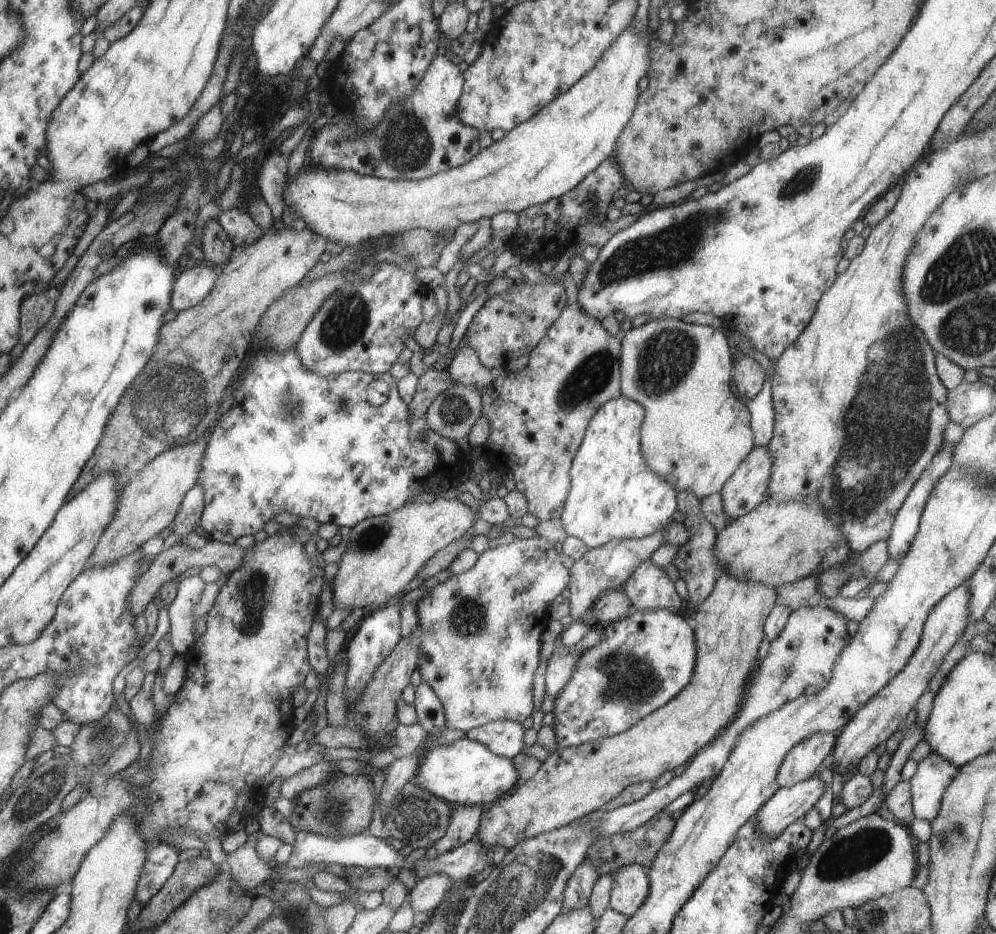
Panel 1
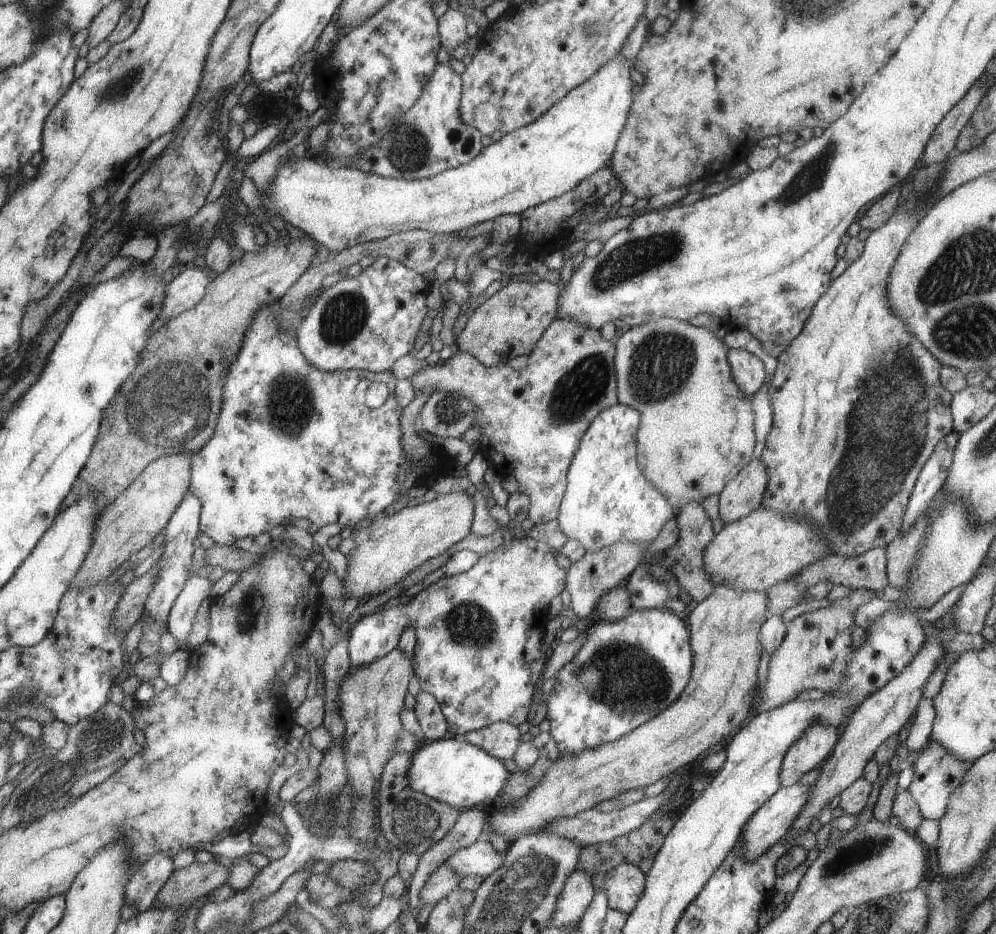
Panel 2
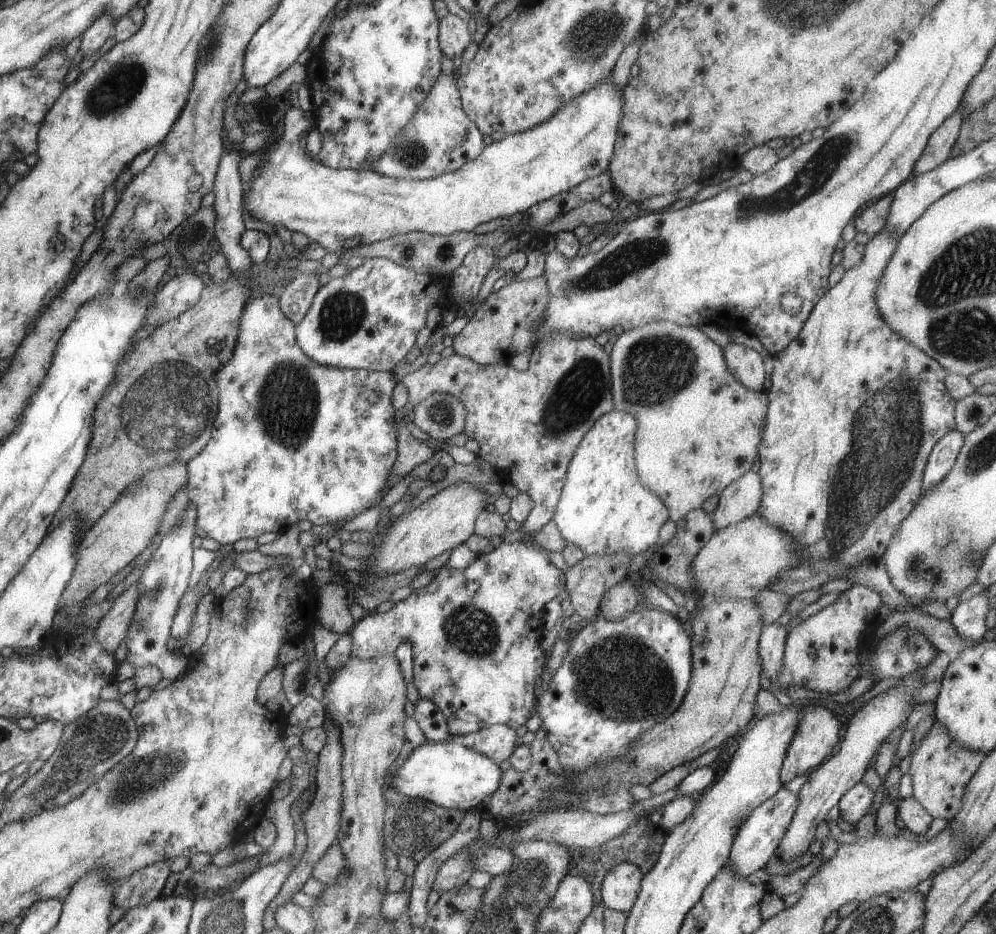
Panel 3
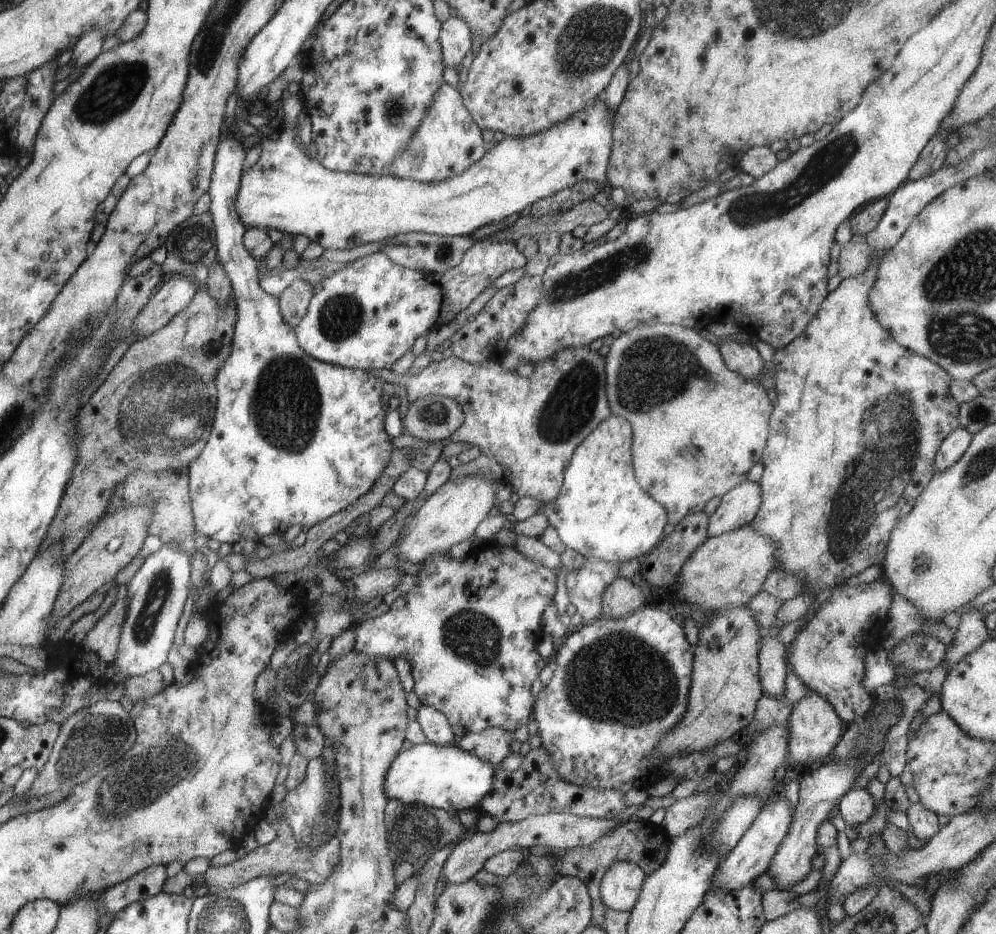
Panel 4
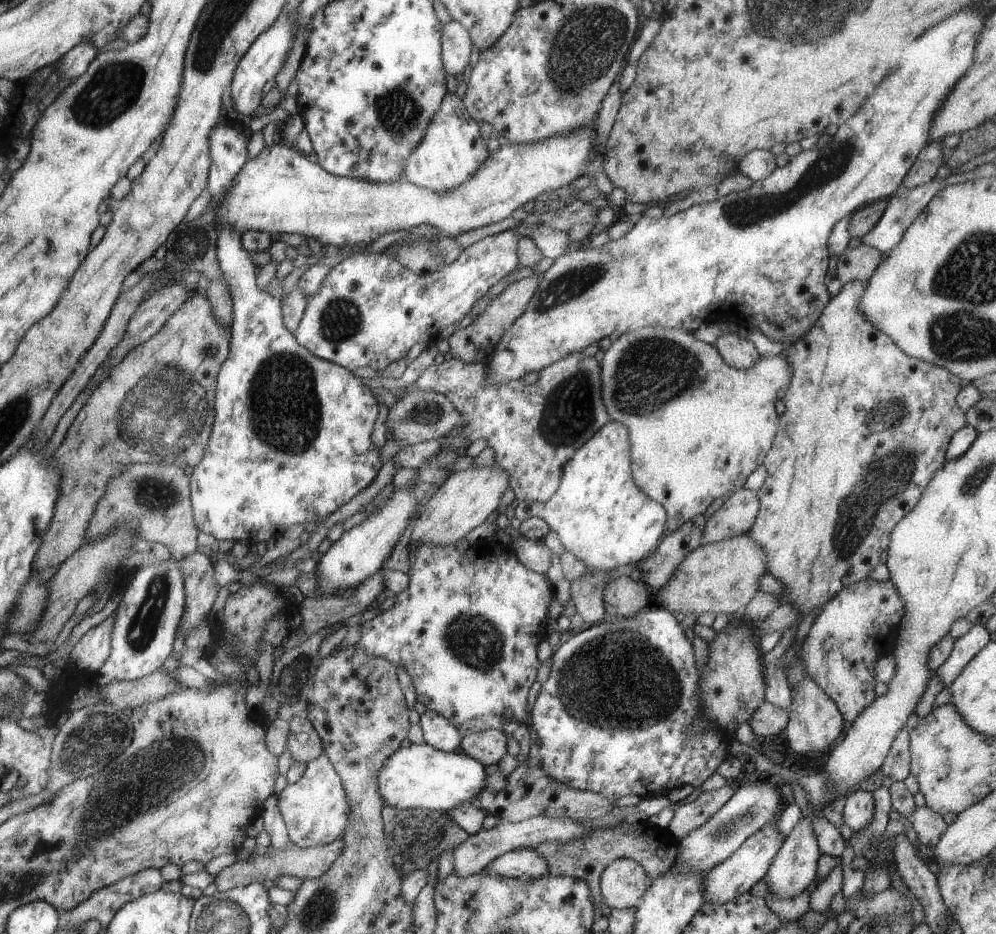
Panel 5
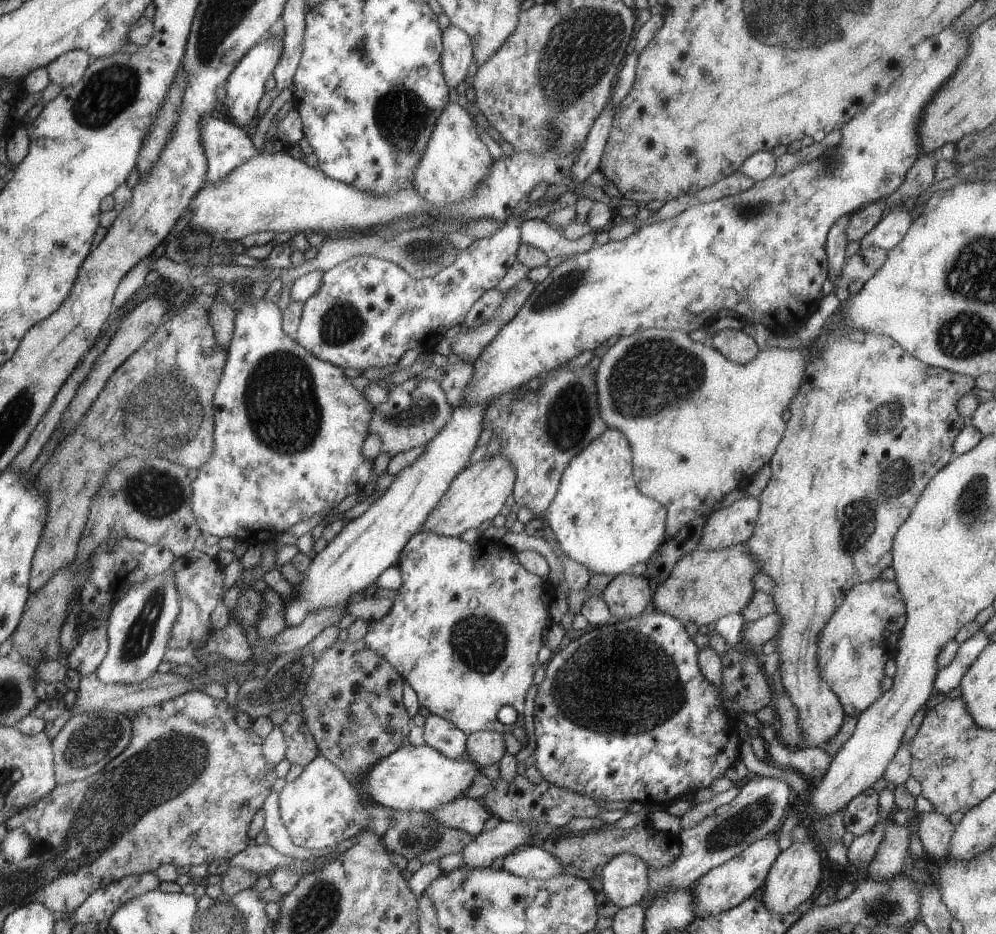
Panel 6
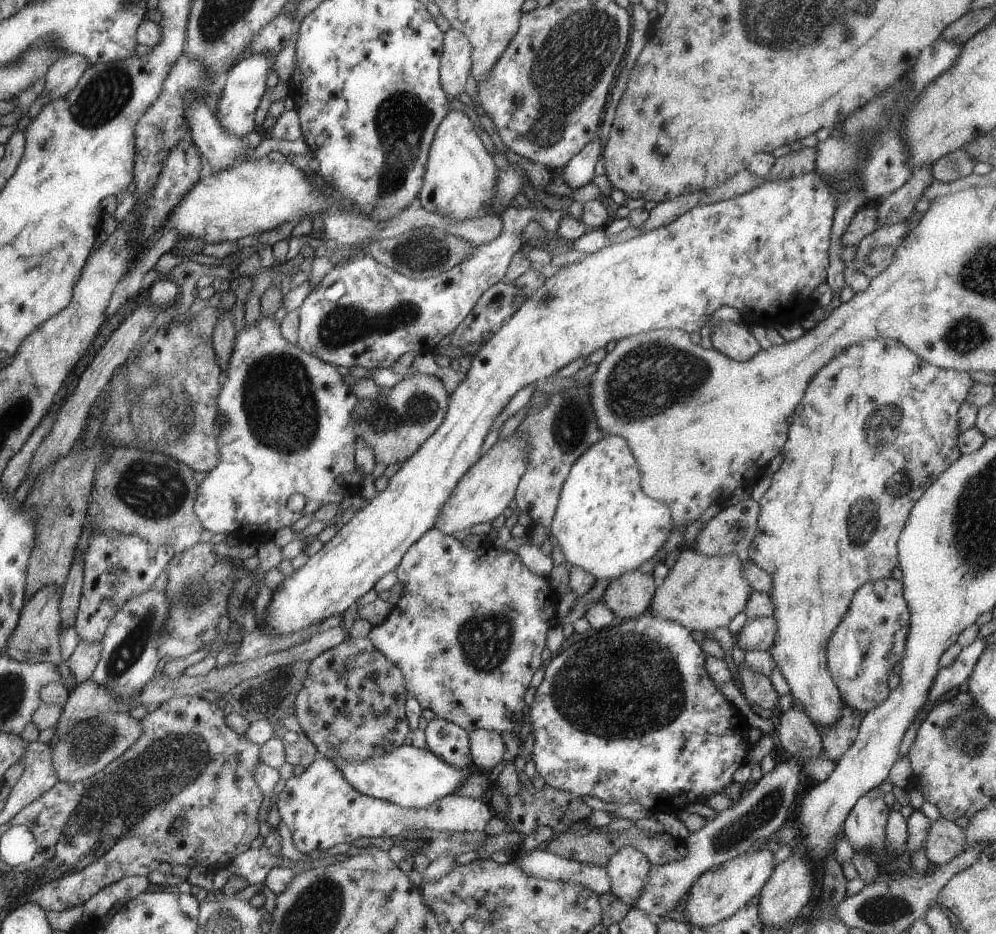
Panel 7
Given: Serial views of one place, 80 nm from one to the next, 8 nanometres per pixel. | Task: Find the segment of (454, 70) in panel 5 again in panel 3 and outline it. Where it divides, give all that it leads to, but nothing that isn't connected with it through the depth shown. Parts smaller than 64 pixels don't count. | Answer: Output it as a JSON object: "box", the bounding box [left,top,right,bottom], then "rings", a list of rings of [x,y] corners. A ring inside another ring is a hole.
{"box":[441,13,473,59],"rings":[[[449,13],[441,20],[442,52],[450,59],[462,56],[473,37],[468,30],[468,23]]]}

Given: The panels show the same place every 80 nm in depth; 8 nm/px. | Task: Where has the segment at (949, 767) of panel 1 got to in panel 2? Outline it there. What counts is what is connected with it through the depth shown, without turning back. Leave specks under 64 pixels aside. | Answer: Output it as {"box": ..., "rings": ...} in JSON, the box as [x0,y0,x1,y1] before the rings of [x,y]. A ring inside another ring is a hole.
{"box":[910,739,972,820],"rings":[[[930,739],[922,748],[916,761],[913,762],[914,776],[910,785],[910,794],[918,803],[921,815],[924,818],[940,820],[947,811],[950,795],[964,780],[965,774],[970,770],[972,761],[963,761],[956,758],[946,747],[936,739]]]}

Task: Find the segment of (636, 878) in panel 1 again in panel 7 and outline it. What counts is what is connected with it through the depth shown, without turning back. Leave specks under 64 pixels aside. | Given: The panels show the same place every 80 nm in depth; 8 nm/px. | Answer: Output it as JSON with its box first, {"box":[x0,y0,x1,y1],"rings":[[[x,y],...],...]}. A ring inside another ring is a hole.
{"box":[607,847,653,907],"rings":[[[624,847],[615,852],[607,862],[607,873],[611,878],[611,892],[613,896],[618,897],[622,906],[632,907],[634,901],[640,896],[642,888],[648,882],[648,873],[653,864],[646,858],[643,852],[634,847]]]}

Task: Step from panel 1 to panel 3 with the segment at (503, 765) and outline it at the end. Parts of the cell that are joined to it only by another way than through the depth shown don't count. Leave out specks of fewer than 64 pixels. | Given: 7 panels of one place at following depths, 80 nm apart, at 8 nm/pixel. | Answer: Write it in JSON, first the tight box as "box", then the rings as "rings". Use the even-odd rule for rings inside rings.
{"box":[390,739,503,812],"rings":[[[451,739],[426,741],[396,770],[390,786],[407,798],[422,799],[445,809],[469,812],[496,793],[503,776],[498,762]]]}

